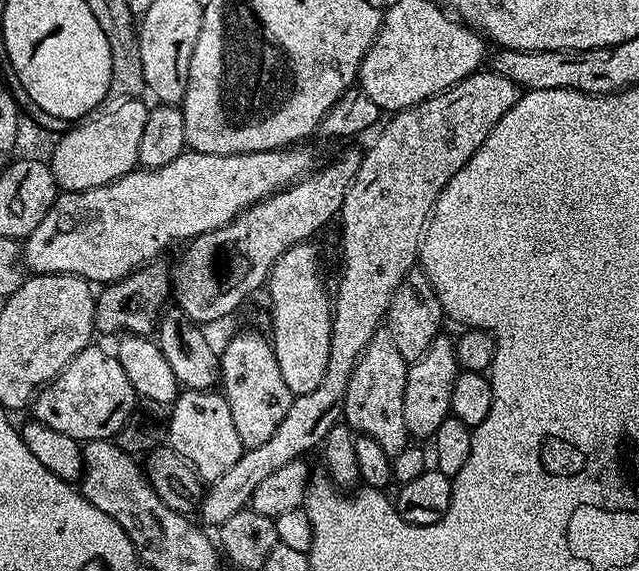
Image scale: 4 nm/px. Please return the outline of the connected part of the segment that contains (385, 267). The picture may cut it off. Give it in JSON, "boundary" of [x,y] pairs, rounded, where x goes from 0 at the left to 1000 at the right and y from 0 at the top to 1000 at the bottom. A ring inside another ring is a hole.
{"boundary":[[[748,124],[736,131],[736,135],[726,135],[721,142],[715,142],[703,156],[696,156],[692,163],[684,163],[679,170],[671,170],[665,177],[657,177],[654,184],[645,184],[640,191],[631,191],[624,198],[613,200],[607,207],[609,214],[604,210],[595,221],[595,226],[598,224],[596,235],[585,243],[584,256],[577,263],[574,259],[570,263],[565,291],[549,320],[549,327],[543,335],[543,342],[537,349],[537,363],[531,375],[531,389],[534,387],[534,450],[540,455],[540,473],[534,478],[534,494],[529,496],[527,513],[524,506],[524,518],[518,527],[521,571],[518,573],[518,622],[512,622],[512,650],[505,655],[499,678],[493,678],[493,685],[487,685],[482,692],[460,694],[455,713],[449,713],[449,727],[443,727],[443,741],[437,741],[437,748],[430,748],[430,762],[424,762],[424,769],[418,769],[418,776],[408,776],[405,783],[383,786],[377,795],[377,802],[368,811],[368,818],[362,818],[362,825],[349,825],[346,837],[341,842],[332,844],[319,858],[311,879],[311,898],[315,891],[311,912],[316,921],[346,921],[355,909],[368,902],[369,897],[383,891],[396,876],[399,853],[405,853],[405,846],[412,846],[412,839],[418,839],[418,832],[424,832],[424,825],[437,825],[437,818],[443,818],[443,811],[455,811],[484,797],[477,793],[487,792],[495,779],[498,785],[507,774],[509,764],[518,755],[518,748],[529,743],[531,711],[538,704],[543,671],[549,664],[549,650],[556,643],[556,636],[565,627],[565,618],[574,608],[574,601],[581,601],[581,594],[598,574],[609,545],[609,534],[615,529],[618,515],[621,515],[621,504],[629,499],[643,473],[654,462],[659,441],[659,419],[665,412],[665,396],[671,392],[671,384],[678,377],[678,364],[693,335],[693,327],[700,327],[700,320],[706,320],[706,313],[712,306],[712,299],[718,299],[718,292],[725,292],[731,285],[731,278],[737,278],[737,271],[743,271],[743,264],[750,264],[756,243],[762,243],[762,236],[775,222],[775,215],[781,215],[781,208],[787,208],[787,201],[793,201],[793,194],[800,194],[800,187],[806,187],[806,180],[814,173],[817,161],[818,158],[814,149],[800,145],[800,138],[787,138],[787,131],[770,124]]]}

